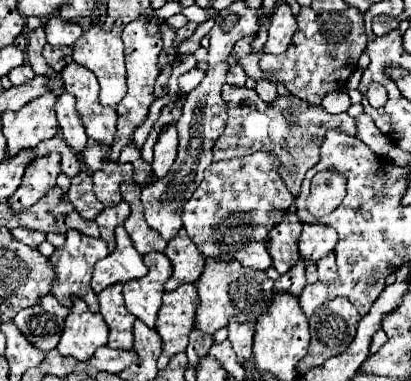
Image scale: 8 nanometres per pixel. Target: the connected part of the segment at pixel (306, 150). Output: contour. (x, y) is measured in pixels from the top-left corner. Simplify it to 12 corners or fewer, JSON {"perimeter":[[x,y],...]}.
{"perimeter":[[223,85],[229,121],[213,161],[271,151],[293,195],[325,131],[355,119],[293,95],[265,103]]}

